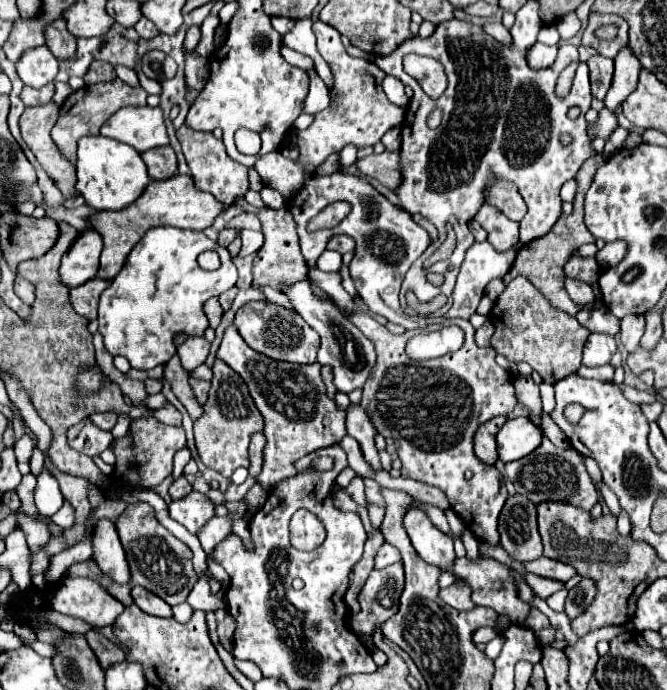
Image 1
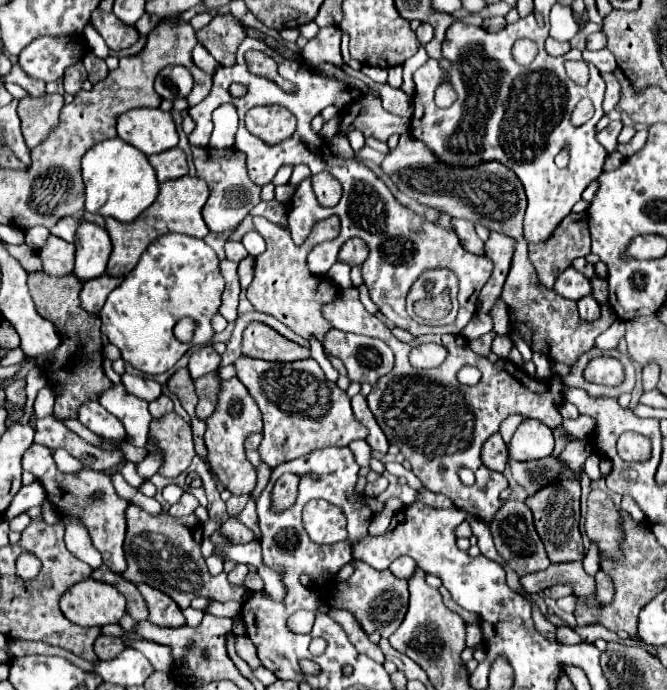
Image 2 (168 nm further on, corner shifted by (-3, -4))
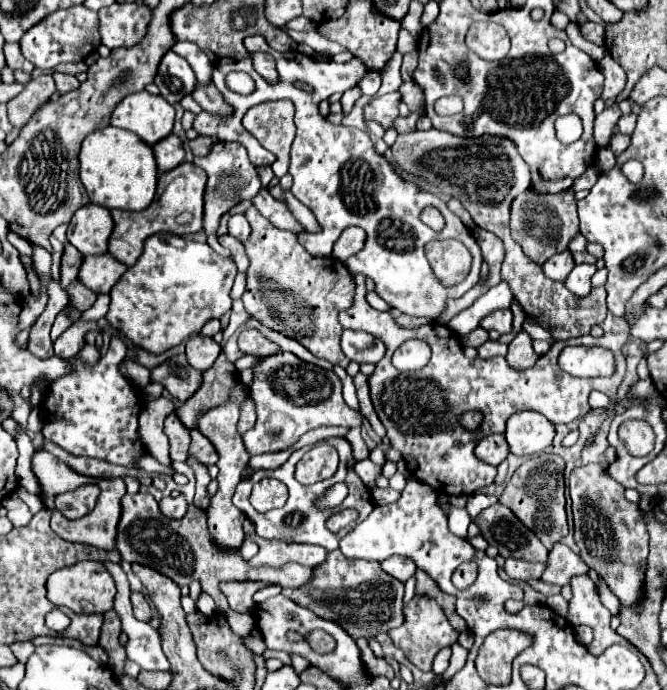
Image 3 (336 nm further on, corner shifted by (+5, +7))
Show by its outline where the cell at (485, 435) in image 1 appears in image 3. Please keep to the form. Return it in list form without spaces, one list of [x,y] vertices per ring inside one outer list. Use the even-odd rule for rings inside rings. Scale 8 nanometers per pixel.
[[[487,435],[485,439],[481,439],[477,443],[475,455],[477,455],[477,459],[497,467],[509,455],[509,445],[505,441],[505,435]]]

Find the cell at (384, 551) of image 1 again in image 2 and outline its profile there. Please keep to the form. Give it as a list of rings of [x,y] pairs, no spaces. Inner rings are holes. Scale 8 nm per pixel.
[[[399,556],[397,560],[391,562],[389,570],[397,576],[397,578],[409,578],[415,572],[415,560],[411,560],[409,556]]]

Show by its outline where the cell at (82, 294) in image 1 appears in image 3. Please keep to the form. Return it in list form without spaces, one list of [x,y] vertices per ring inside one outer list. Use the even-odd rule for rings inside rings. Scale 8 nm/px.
[[[111,253],[99,257],[85,257],[79,271],[79,281],[95,293],[109,293],[125,271],[127,265],[111,257]]]

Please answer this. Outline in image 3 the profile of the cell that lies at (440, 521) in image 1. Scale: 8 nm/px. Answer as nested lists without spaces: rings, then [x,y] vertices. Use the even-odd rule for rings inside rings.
[[[448,502],[448,527],[450,531],[461,538],[467,538],[467,530],[471,523],[471,518],[463,508],[457,508]]]

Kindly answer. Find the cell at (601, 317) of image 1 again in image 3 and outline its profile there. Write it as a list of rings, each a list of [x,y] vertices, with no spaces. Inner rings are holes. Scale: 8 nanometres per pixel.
[[[587,263],[575,265],[573,271],[569,273],[567,281],[565,281],[567,289],[571,289],[579,297],[585,297],[591,291],[591,277],[595,271],[597,271],[595,265],[587,265]]]

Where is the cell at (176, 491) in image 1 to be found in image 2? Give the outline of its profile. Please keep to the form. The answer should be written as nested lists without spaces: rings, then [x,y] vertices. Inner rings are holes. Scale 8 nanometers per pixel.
[[[183,492],[181,500],[169,508],[171,516],[189,516],[197,508],[197,498],[191,492]]]

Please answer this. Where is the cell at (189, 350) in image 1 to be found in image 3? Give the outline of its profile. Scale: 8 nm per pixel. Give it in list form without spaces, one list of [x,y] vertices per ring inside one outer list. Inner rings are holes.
[[[203,335],[191,337],[185,347],[187,361],[199,371],[207,371],[215,363],[219,353],[221,353],[221,347],[211,337],[203,337]]]

